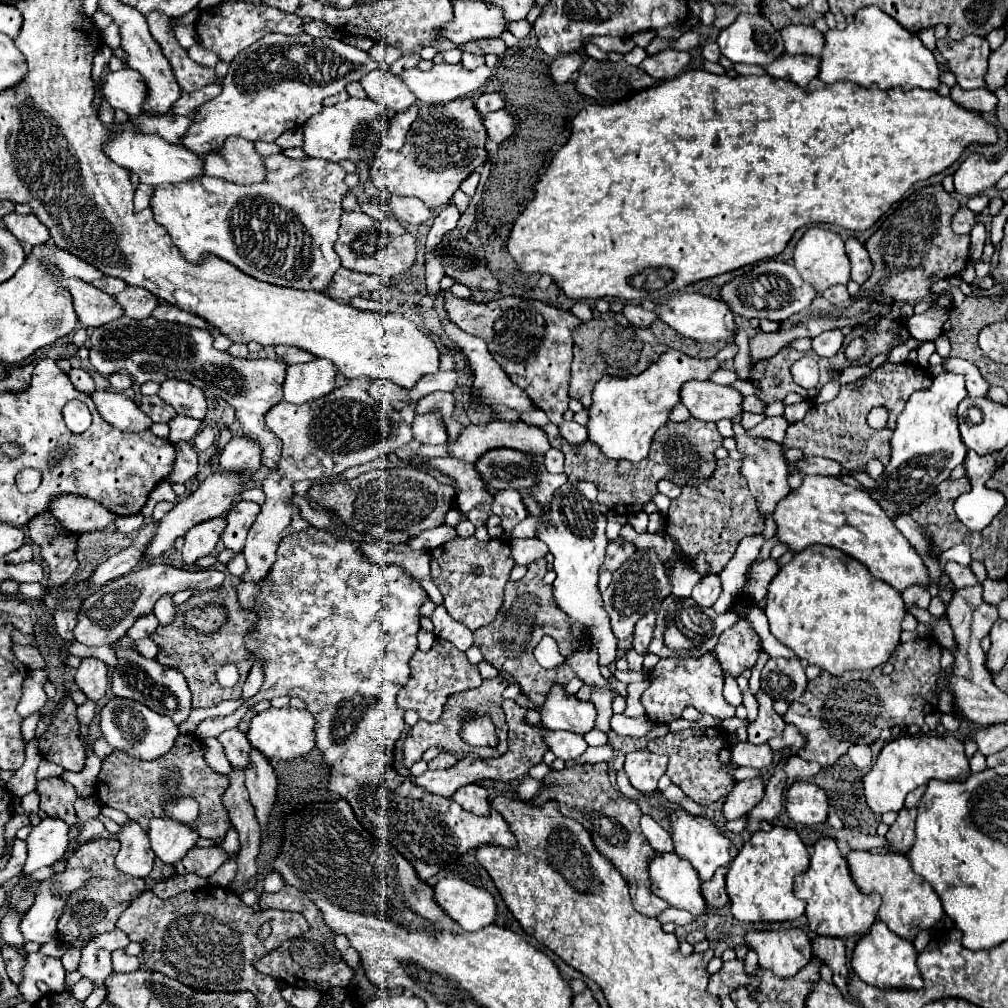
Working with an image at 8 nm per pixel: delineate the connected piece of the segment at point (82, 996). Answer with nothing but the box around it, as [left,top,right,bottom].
[72,978,92,1000]

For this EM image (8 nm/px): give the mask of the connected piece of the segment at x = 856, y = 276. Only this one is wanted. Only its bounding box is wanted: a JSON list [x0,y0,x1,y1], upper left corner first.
[846,236,872,284]

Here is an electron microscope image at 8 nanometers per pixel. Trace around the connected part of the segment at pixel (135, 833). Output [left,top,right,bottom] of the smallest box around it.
[116,820,156,878]

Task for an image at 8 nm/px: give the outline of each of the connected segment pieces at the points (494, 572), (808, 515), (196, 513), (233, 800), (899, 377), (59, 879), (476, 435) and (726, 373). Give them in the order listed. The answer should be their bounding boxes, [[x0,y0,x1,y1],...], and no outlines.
[[430,536,514,630],[774,476,940,596],[142,472,246,560],[222,770,260,894],[784,364,932,472],[20,870,88,942],[448,420,550,462],[710,368,740,386]]

